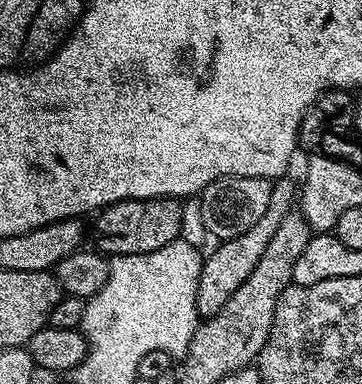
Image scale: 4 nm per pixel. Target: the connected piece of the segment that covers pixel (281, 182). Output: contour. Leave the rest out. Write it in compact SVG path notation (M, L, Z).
M288 178L277 179L270 190L270 206L266 206L266 214L262 214L262 218L258 218L258 222L254 226L250 226L250 230L246 230L246 234L238 234L238 238L219 241L215 245L217 248L209 256L207 253L203 257L196 290L196 310L201 317L207 318L218 314L218 310L222 310L222 306L226 306L226 302L234 294L234 290L238 290L238 286L242 286L246 282L246 278L250 278L250 274L255 268L261 267L263 260L260 259L267 254L268 247L271 246L272 239L276 236L276 231L283 226L288 211L291 208L293 211L297 200L297 185L292 185Z

